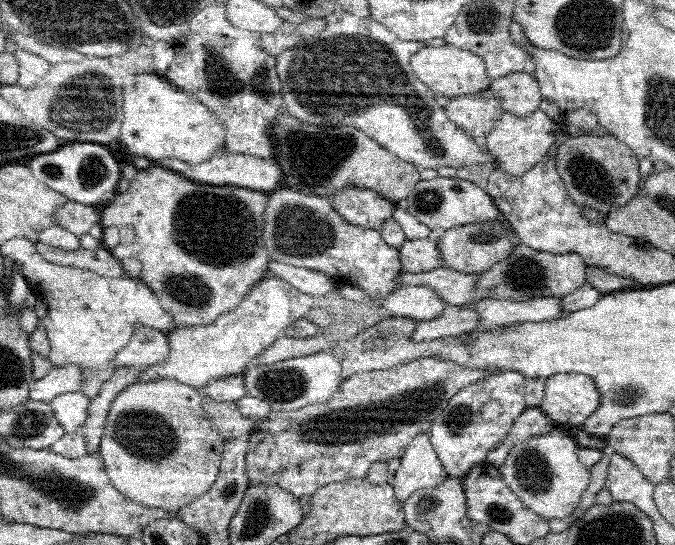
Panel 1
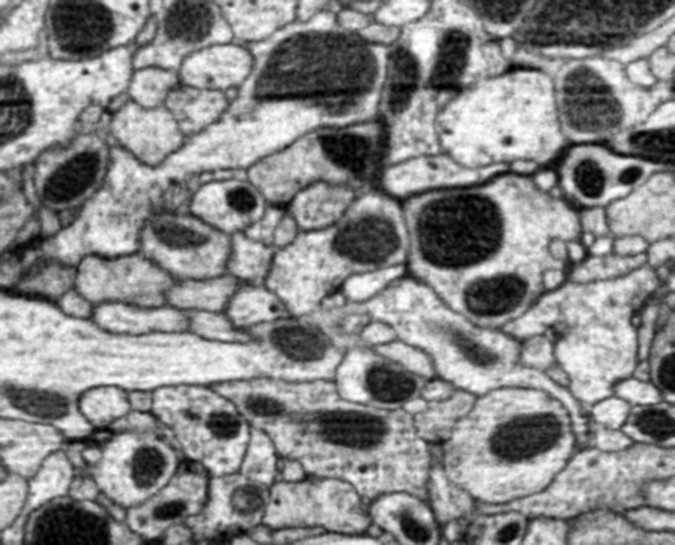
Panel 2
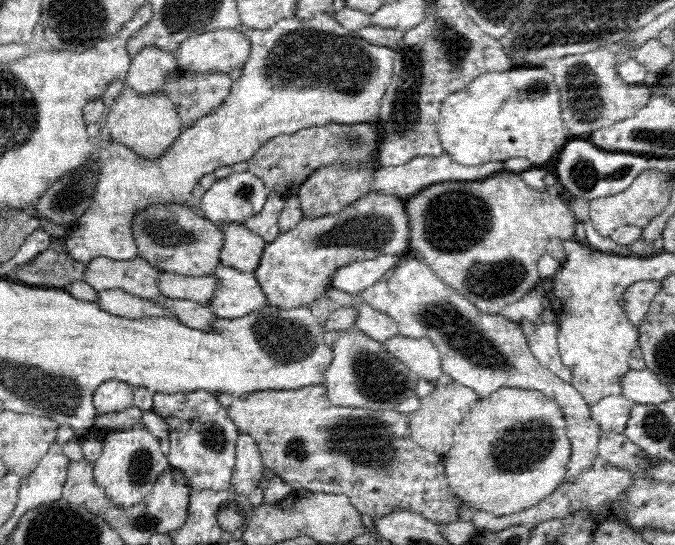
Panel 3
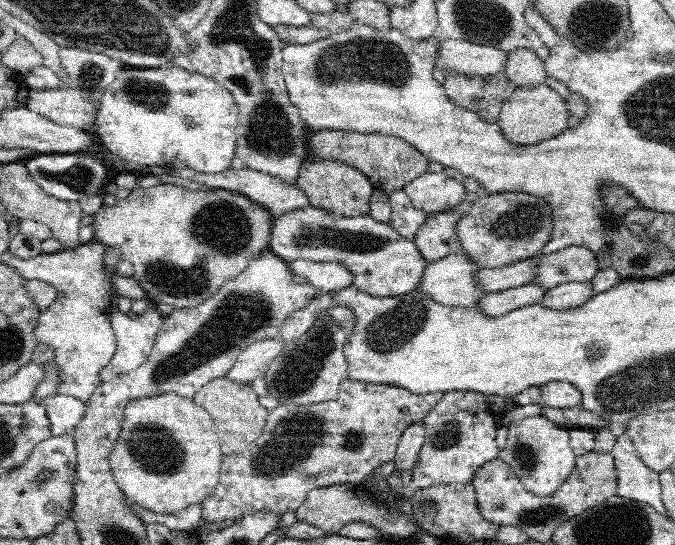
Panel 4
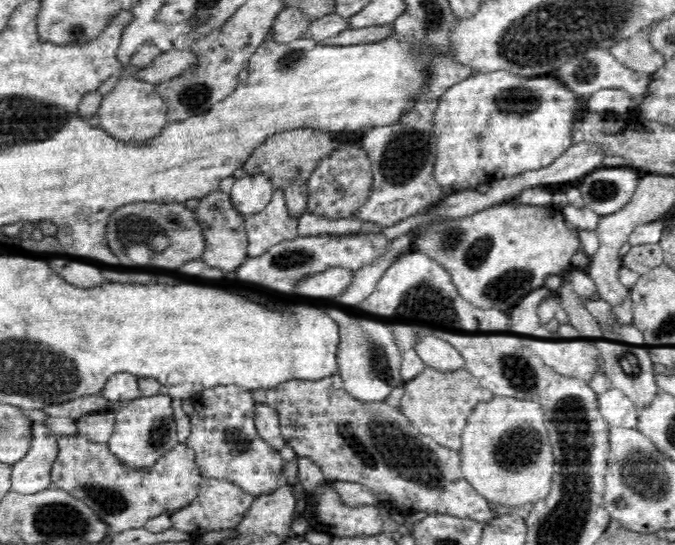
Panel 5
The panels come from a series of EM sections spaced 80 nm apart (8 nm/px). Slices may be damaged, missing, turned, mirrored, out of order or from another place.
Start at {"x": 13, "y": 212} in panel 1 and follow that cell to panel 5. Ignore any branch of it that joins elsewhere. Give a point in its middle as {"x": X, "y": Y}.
{"x": 656, "y": 196}

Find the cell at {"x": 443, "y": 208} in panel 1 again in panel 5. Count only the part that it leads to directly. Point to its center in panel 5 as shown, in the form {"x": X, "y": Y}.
{"x": 250, "y": 195}

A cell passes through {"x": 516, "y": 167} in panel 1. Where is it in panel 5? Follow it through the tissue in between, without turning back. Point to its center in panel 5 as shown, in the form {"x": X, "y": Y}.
{"x": 132, "y": 110}

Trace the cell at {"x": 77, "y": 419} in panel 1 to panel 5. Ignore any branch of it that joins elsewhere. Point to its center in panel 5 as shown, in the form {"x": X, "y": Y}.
{"x": 619, "y": 411}

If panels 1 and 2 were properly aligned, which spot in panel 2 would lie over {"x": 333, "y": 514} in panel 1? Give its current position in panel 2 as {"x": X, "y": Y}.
{"x": 333, "y": 508}

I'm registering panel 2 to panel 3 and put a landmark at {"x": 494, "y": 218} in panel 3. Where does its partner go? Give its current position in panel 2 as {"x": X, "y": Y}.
{"x": 497, "y": 228}

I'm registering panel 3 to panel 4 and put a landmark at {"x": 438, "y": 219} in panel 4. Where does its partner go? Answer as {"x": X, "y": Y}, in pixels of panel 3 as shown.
{"x": 235, "y": 222}

